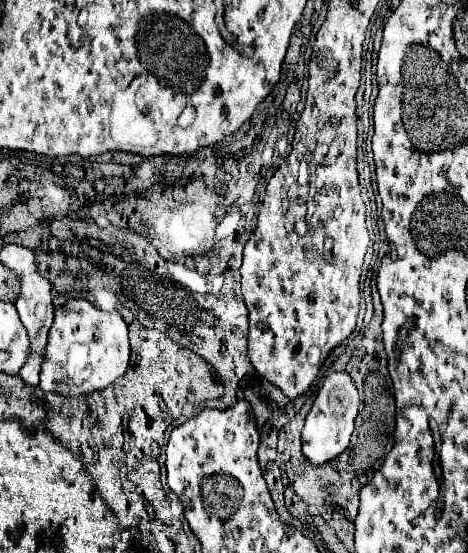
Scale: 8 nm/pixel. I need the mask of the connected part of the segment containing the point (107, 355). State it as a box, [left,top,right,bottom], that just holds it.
[40,299,130,397]

